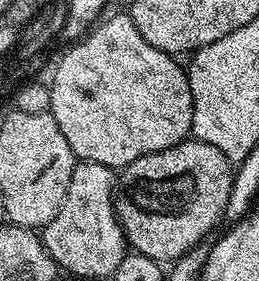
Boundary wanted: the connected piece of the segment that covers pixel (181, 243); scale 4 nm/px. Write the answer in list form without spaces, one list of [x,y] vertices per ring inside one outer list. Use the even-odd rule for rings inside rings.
[[[193,138],[168,150],[136,158],[136,162],[121,169],[114,198],[127,245],[137,255],[159,262],[180,259],[209,232],[215,231],[218,223],[223,223],[234,174],[230,160],[216,146]]]

